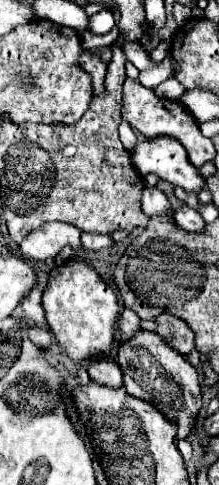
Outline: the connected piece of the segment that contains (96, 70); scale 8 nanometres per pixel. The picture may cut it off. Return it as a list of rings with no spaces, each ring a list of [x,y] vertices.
[[[85,52],[81,56],[81,66],[93,76],[93,96],[101,96],[105,91],[104,80],[107,64],[101,62],[97,56],[91,56]]]

